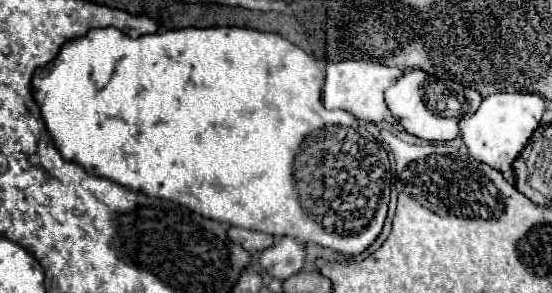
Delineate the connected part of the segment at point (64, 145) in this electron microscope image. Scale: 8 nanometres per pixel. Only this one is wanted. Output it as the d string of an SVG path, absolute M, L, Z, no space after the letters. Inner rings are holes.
M104 27L92 29L84 37L68 41L50 65L34 73L32 89L46 129L50 131L58 151L62 151L62 157L74 159L74 163L86 167L88 173L110 179L126 189L142 191L150 197L170 199L174 203L186 205L206 219L262 231L272 237L294 237L298 243L316 243L342 255L360 255L382 233L388 215L390 159L386 149L354 119L354 115L342 109L328 111L322 105L322 83L324 69L318 65L318 61L276 33L260 33L238 27L210 27L164 31L130 39L114 27Z

